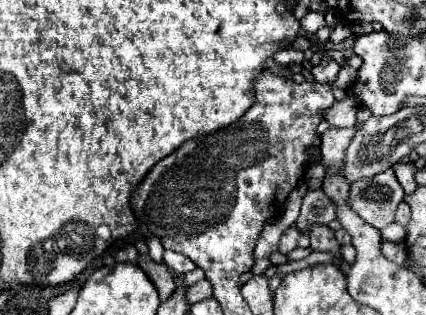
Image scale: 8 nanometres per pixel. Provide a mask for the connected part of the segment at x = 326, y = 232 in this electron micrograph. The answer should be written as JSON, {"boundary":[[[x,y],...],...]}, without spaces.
{"boundary":[[[312,226],[310,228],[310,248],[318,252],[328,252],[340,258],[340,244],[334,238],[334,232],[328,226]]]}

